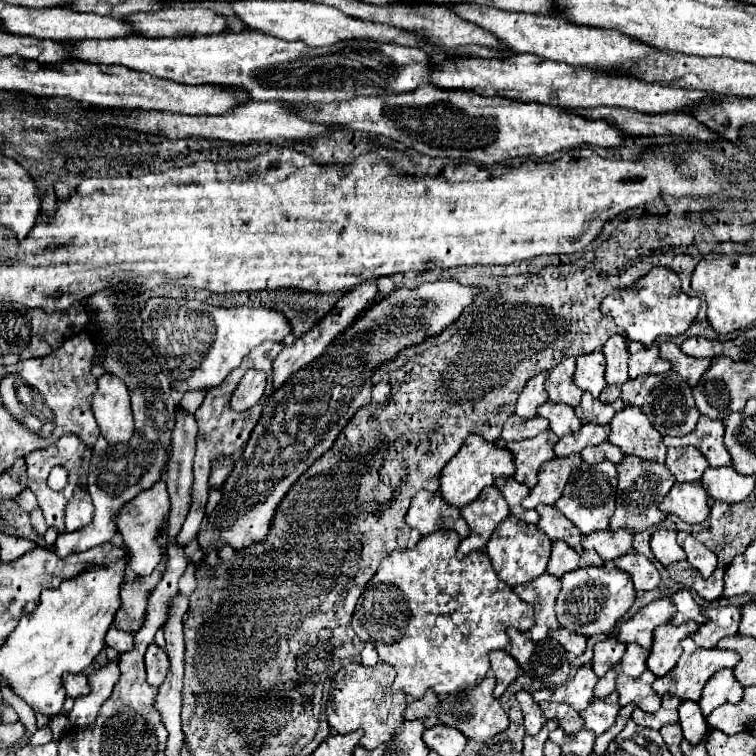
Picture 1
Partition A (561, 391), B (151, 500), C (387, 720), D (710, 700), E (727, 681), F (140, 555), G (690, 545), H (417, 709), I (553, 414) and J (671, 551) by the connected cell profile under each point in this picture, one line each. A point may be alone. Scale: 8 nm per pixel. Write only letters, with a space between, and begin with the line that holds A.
A
B F
C
D E
G
H
I
J

